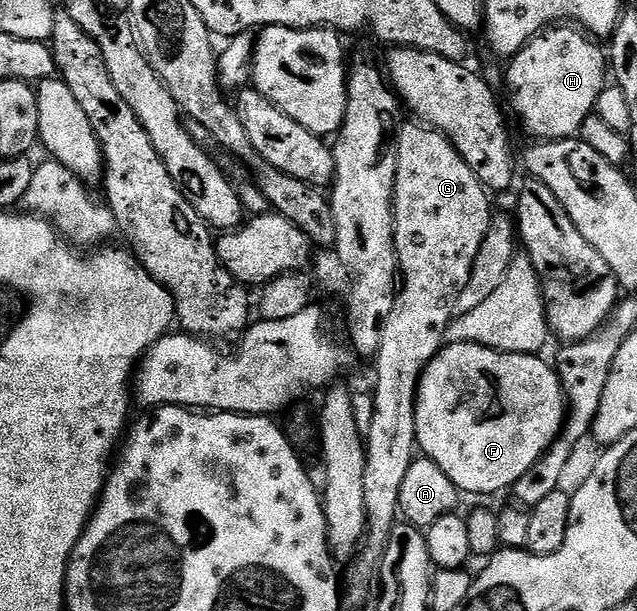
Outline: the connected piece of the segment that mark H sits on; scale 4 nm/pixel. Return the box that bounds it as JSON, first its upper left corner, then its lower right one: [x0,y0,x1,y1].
[508,24,610,140]

